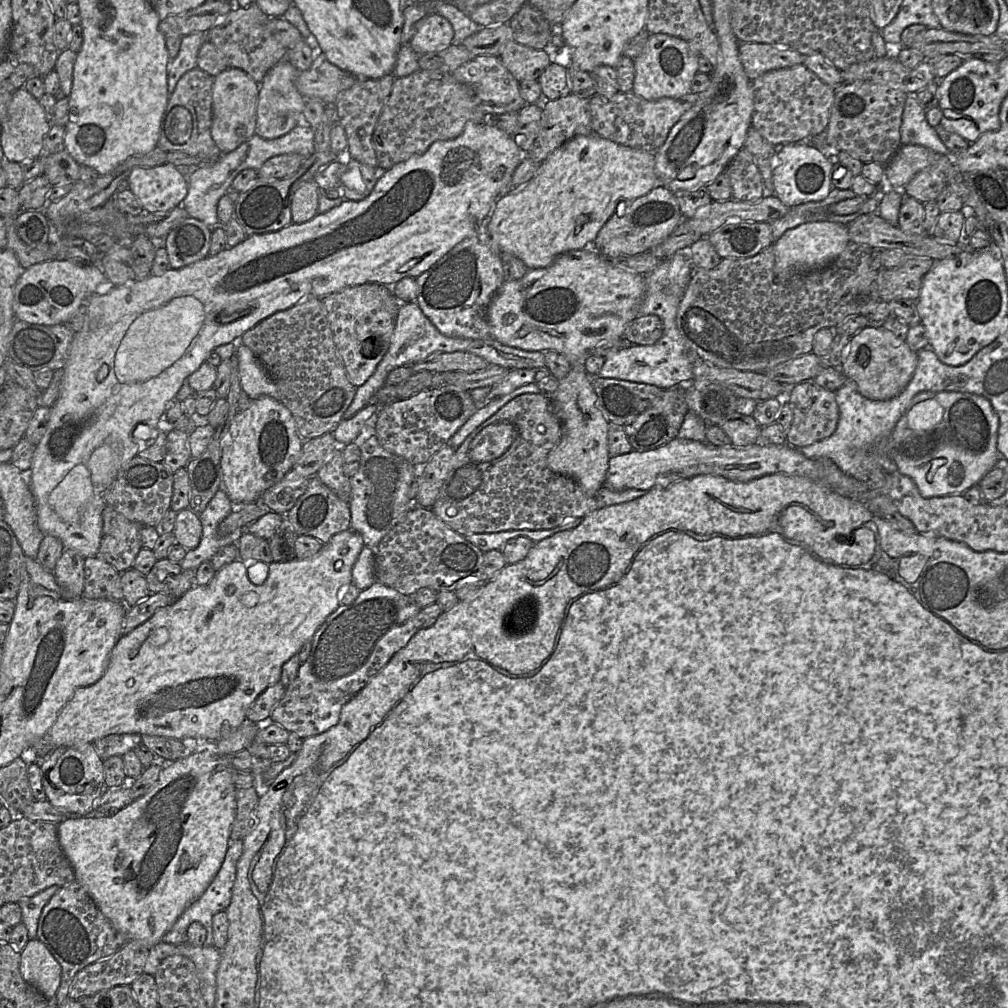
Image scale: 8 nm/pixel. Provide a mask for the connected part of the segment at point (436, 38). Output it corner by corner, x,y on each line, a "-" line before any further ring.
438,13
429,14
410,40
411,48
420,56
449,47
453,42
452,24

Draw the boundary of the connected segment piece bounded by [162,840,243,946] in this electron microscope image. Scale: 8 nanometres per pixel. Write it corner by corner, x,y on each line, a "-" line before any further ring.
243,840
231,841
227,849
223,863
216,876
209,884
205,892
179,916
172,928
162,937
162,942
168,944
179,944
187,942
186,931
192,922
200,922
206,929
206,940
204,945
213,945
213,916
220,911
225,911
231,902
232,888
237,874
237,863
243,853

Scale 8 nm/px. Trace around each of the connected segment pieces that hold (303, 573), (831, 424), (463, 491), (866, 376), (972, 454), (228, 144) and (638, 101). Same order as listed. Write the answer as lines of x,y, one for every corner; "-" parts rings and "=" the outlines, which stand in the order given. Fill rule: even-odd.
347,529
333,535
327,543
322,545
319,553
312,558
305,560
295,558
289,562
272,561
269,564
267,579
259,586
254,585
249,580
247,568
239,558
225,565
207,585
194,585
181,598
161,608
146,622
122,636
110,654
104,675
96,683
77,689
61,710
57,720
47,734
30,749
36,749
39,758
46,757
57,748
71,748
86,743
94,743
96,740
112,734
156,735
172,737
179,740
191,737
204,738
209,741
217,741
223,737
227,737
228,734
244,722
246,712
255,699
266,688
280,681
283,664
294,656
304,644
312,639
319,626
339,607
337,592
343,585
351,584
352,567
363,548
364,542
362,536
352,529
-
229,586
235,588
235,592
232,595
227,594
226,590
=
812,381
794,385
784,397
793,411
793,421
786,433
786,443
801,449
830,437
836,430
839,420
839,407
835,392
818,387
=
541,394
514,398
455,449
449,472
430,509
463,536
552,529
570,519
584,518
598,509
596,496
588,496
576,480
554,473
547,465
547,456
561,437
562,424
553,401
=
867,326
852,337
850,337
847,355
840,367
847,379
857,385
858,391
870,400
889,400
898,396
908,385
918,362
918,353
912,351
905,341
896,337
889,330
880,327
=
955,391
928,392
935,395
935,398
925,399
917,403
913,408
908,408
899,419
892,433
883,442
883,452
896,464
900,474
908,476
915,483
919,493
924,498
938,496
961,495
973,486
977,486
980,480
996,465
999,459
1004,459
997,450
997,436
999,427
999,417
993,409
990,401
983,396
971,393
961,393
=
228,67
214,77
211,136
222,153
233,151
255,134
259,88
260,84
238,68
=
617,92
611,98
595,94
588,99
592,133
604,139
633,149
655,152
671,130
696,102
697,94
689,93
680,98
646,100
634,92

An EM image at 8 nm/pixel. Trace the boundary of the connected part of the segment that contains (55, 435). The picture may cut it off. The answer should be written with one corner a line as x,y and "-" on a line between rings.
468,121
458,137
435,141
424,153
413,155
390,169
381,171
371,192
361,200
344,199
338,206
325,213
318,213
304,223
290,223
277,231
247,235
236,246
227,247
216,255
208,255
190,265
179,269
169,267
161,276
151,274
144,279
129,280
123,285
115,285
105,294
92,294
86,300
88,310
84,325
75,333
70,345
59,395
51,407
46,432
35,447
31,469
26,473
35,500
40,531
44,535
57,537
64,549
73,550
84,559
96,557
102,538
102,512
106,506
104,492
113,484
120,468
142,451
133,441
132,430
140,423
157,427
169,405
175,402
174,397
183,383
205,362
209,353
227,343
234,343
237,347
239,345
237,342
246,331
272,314
288,309
307,297
324,298
345,287
364,283
380,283
392,287
404,277
416,278
455,245
471,235
478,222
492,214
499,196
510,193
508,184
523,157
524,153
515,144
512,136
482,122

